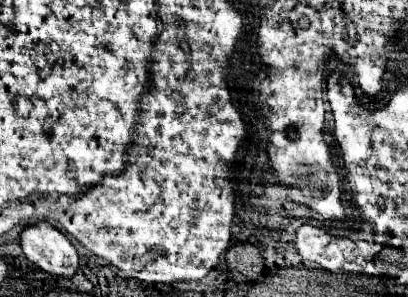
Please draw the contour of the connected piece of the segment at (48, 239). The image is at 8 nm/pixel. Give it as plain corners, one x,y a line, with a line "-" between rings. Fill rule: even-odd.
41,221
21,233
25,257
47,273
73,277
79,269
79,255
73,243
51,223

